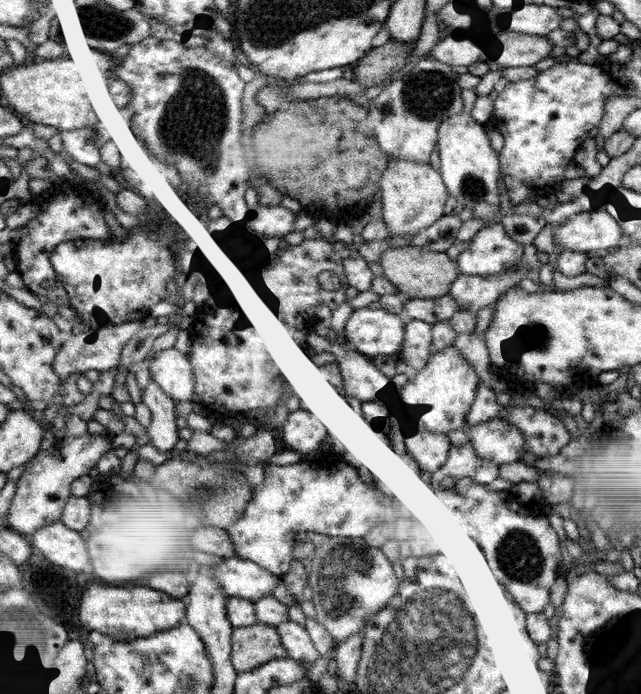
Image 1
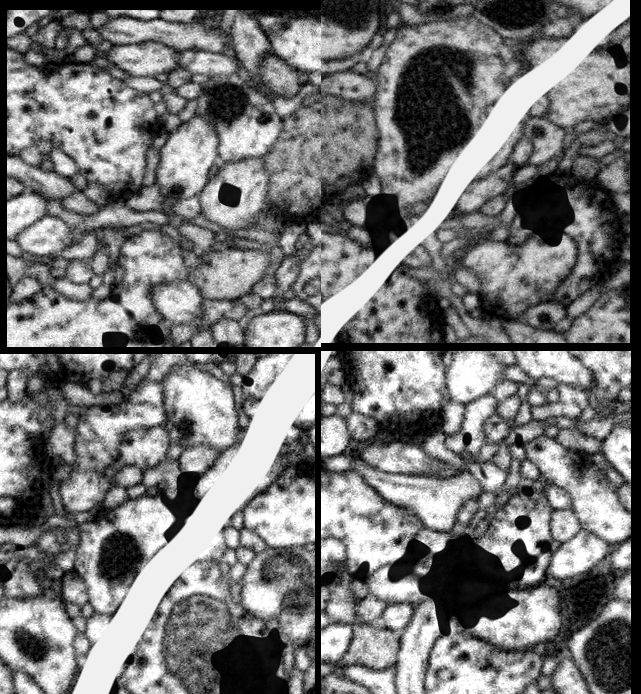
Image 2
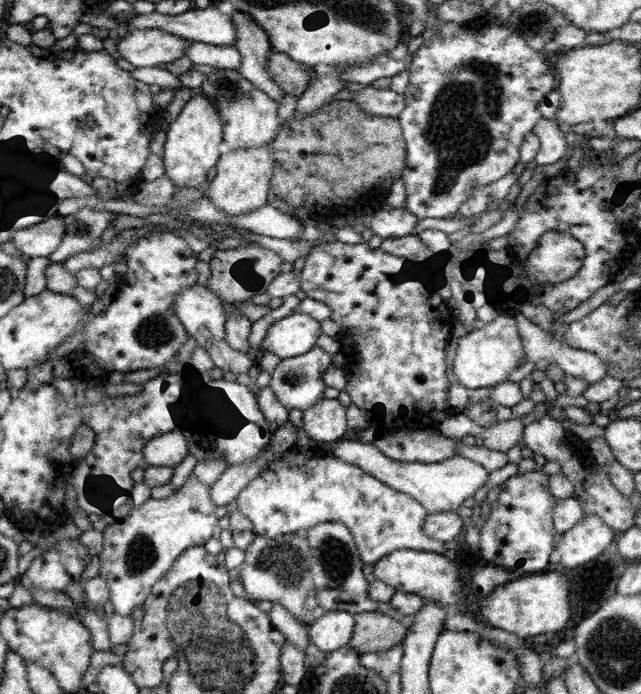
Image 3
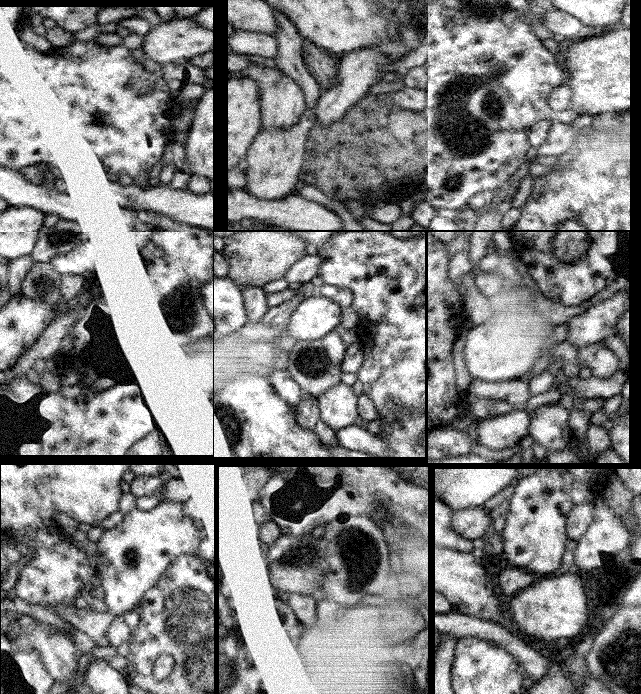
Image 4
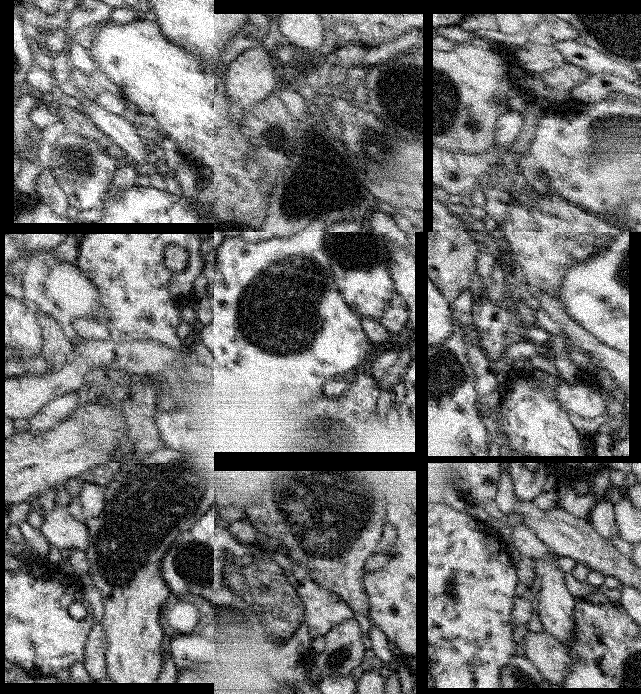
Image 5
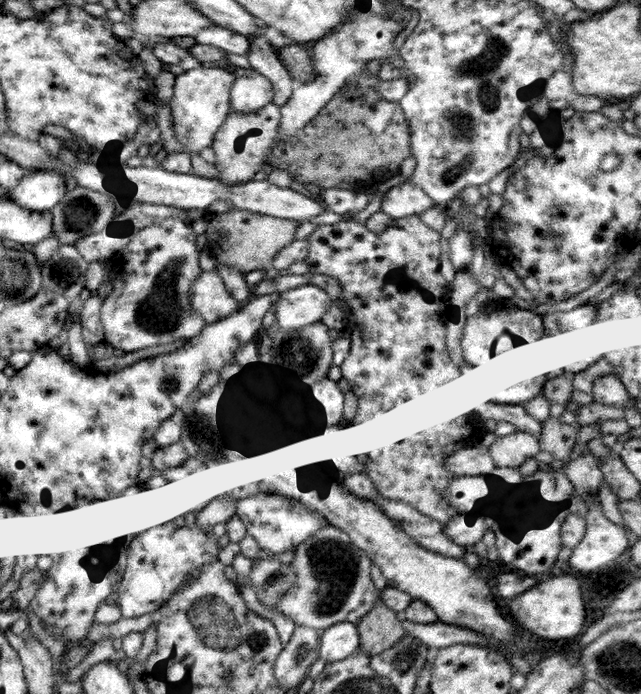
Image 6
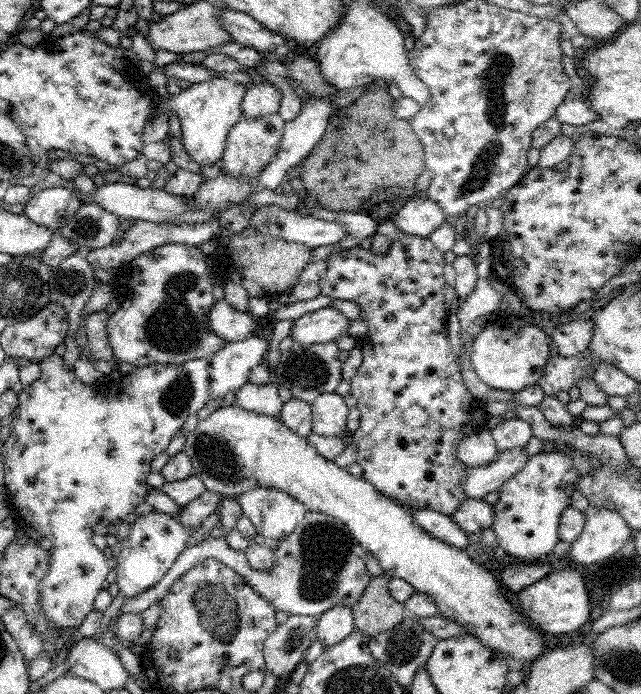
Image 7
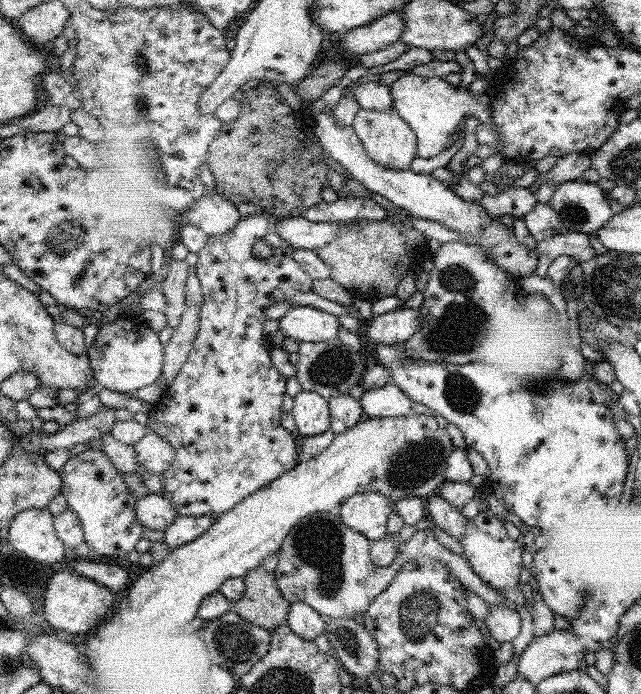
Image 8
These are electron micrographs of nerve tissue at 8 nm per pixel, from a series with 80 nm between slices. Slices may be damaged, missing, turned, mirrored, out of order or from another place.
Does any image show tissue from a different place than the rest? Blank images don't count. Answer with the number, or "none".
5

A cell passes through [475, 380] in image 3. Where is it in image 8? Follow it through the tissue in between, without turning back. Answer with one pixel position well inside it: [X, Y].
[126, 355]

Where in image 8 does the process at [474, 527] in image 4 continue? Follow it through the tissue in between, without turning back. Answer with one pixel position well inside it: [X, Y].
[155, 511]

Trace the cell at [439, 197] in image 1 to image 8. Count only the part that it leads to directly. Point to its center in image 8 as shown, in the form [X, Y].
[387, 140]

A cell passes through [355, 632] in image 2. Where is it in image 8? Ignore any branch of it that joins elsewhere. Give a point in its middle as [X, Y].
[262, 604]

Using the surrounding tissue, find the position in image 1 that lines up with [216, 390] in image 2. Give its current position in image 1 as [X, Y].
[414, 388]

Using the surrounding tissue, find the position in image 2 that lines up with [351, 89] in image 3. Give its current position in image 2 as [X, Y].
[329, 75]

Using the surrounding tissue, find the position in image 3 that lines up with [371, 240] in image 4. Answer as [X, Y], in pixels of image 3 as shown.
[357, 254]

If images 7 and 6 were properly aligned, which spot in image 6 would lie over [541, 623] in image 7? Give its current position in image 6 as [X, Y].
[543, 628]

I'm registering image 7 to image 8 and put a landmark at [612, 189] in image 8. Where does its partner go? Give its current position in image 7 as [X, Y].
[28, 189]

